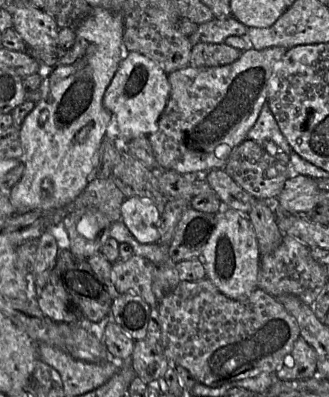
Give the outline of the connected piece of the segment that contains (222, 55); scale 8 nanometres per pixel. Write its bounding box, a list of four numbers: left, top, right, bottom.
[189,43,241,67]

